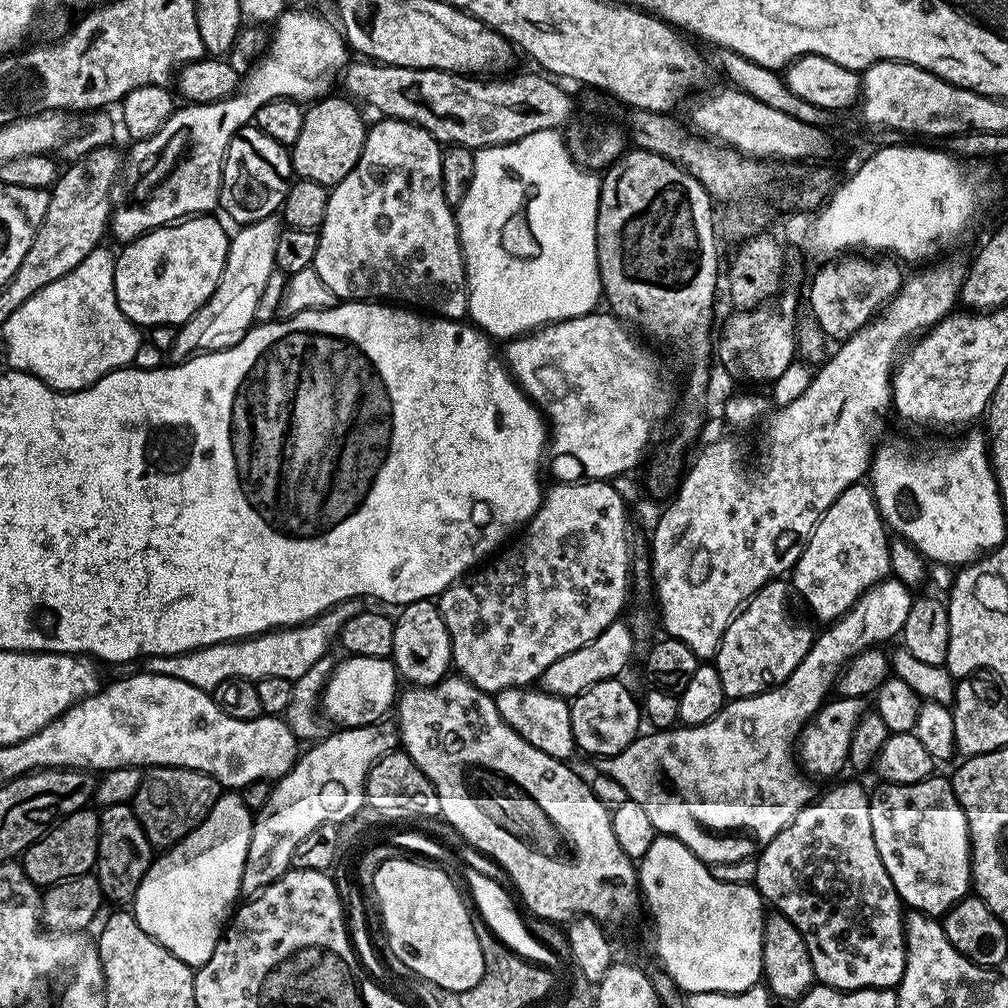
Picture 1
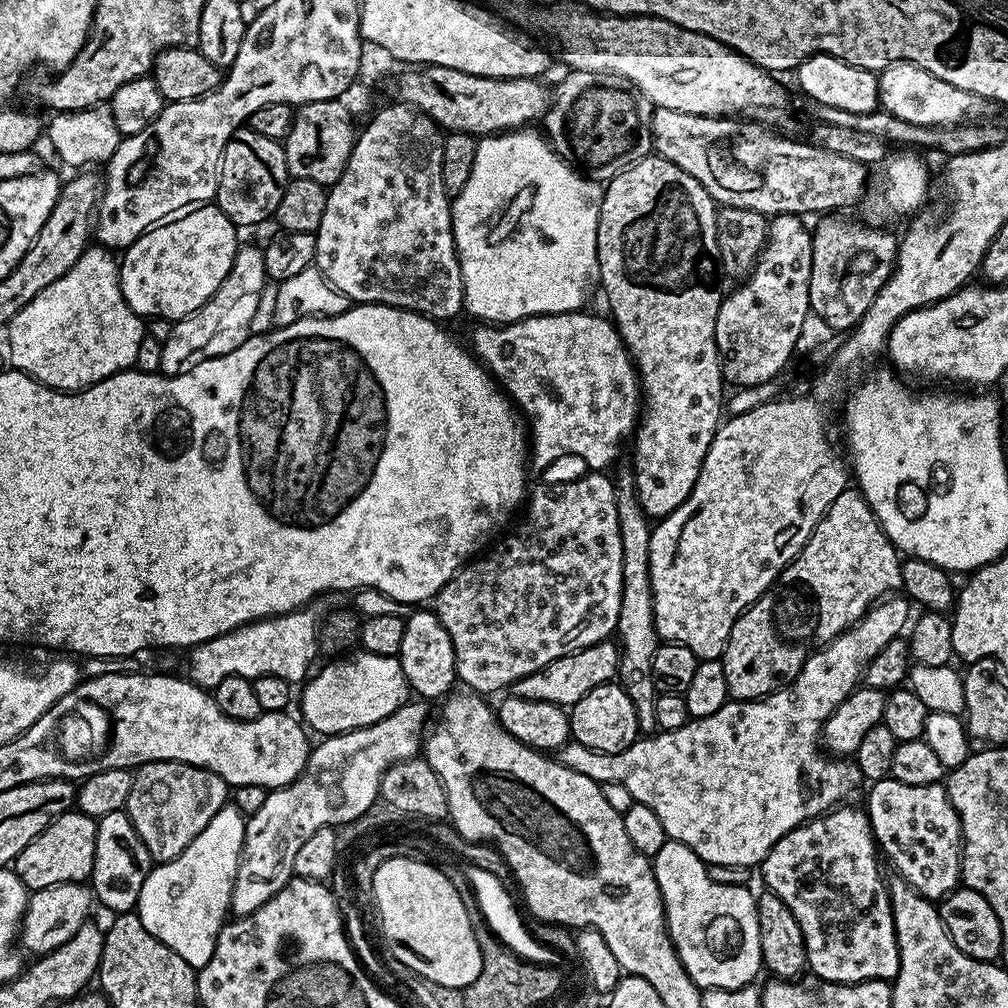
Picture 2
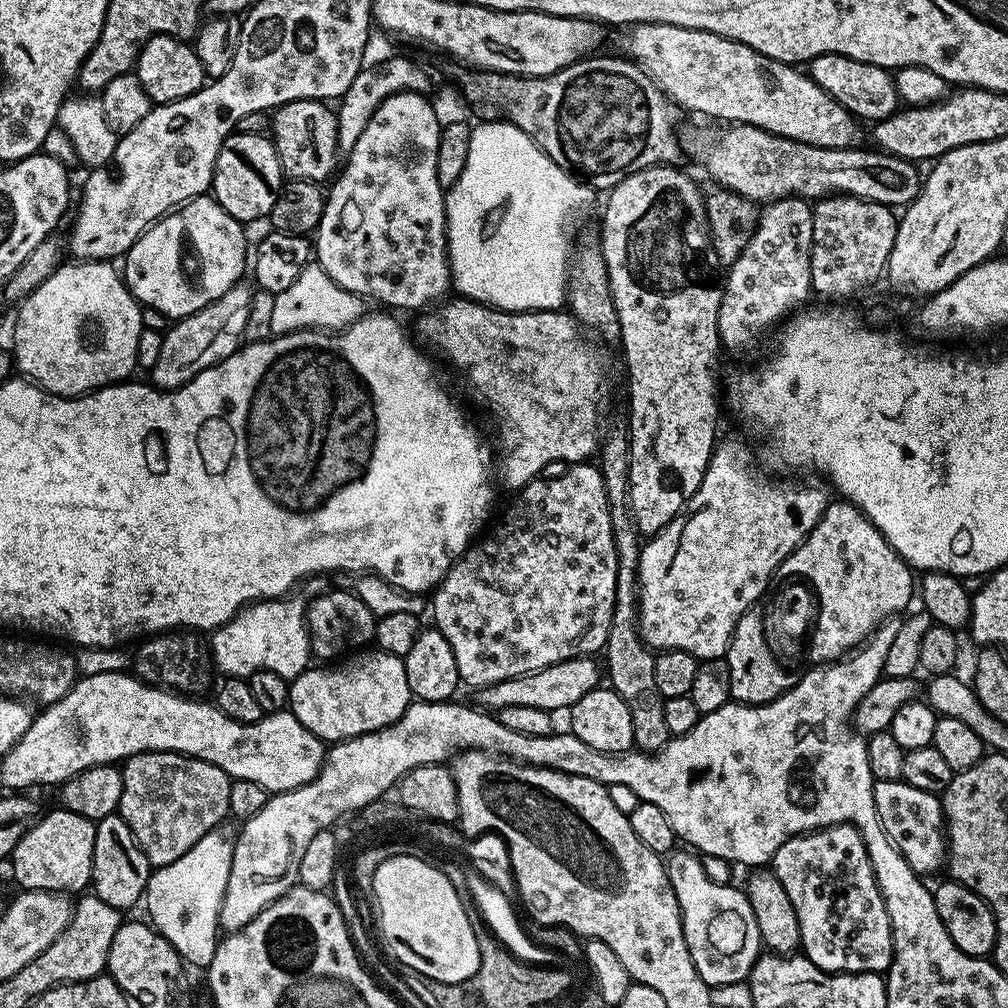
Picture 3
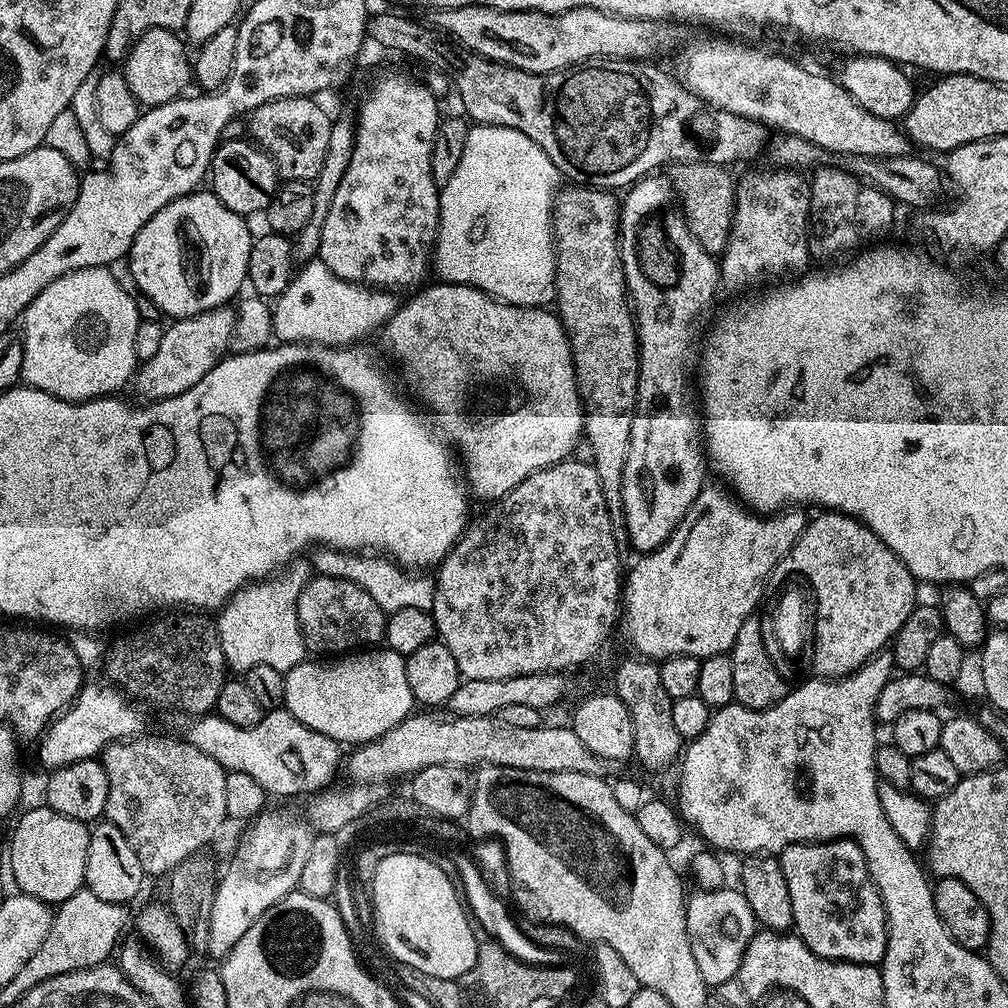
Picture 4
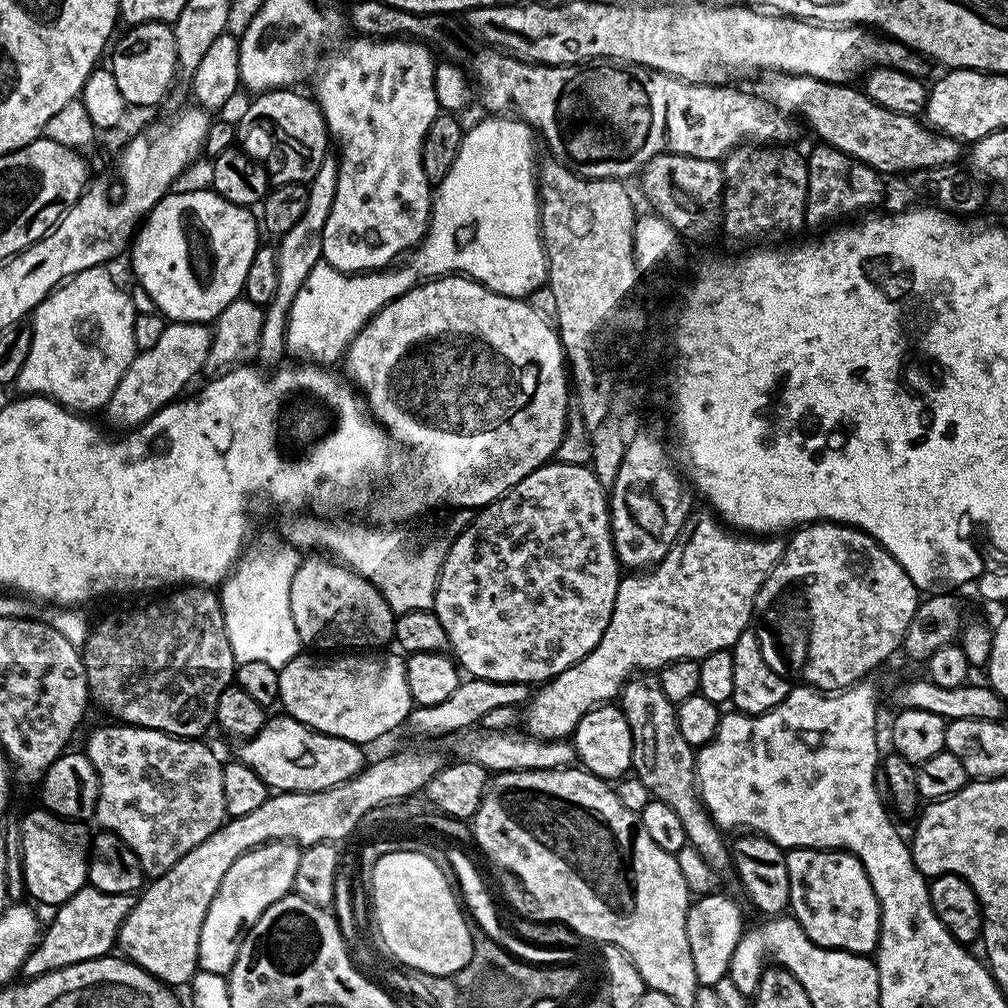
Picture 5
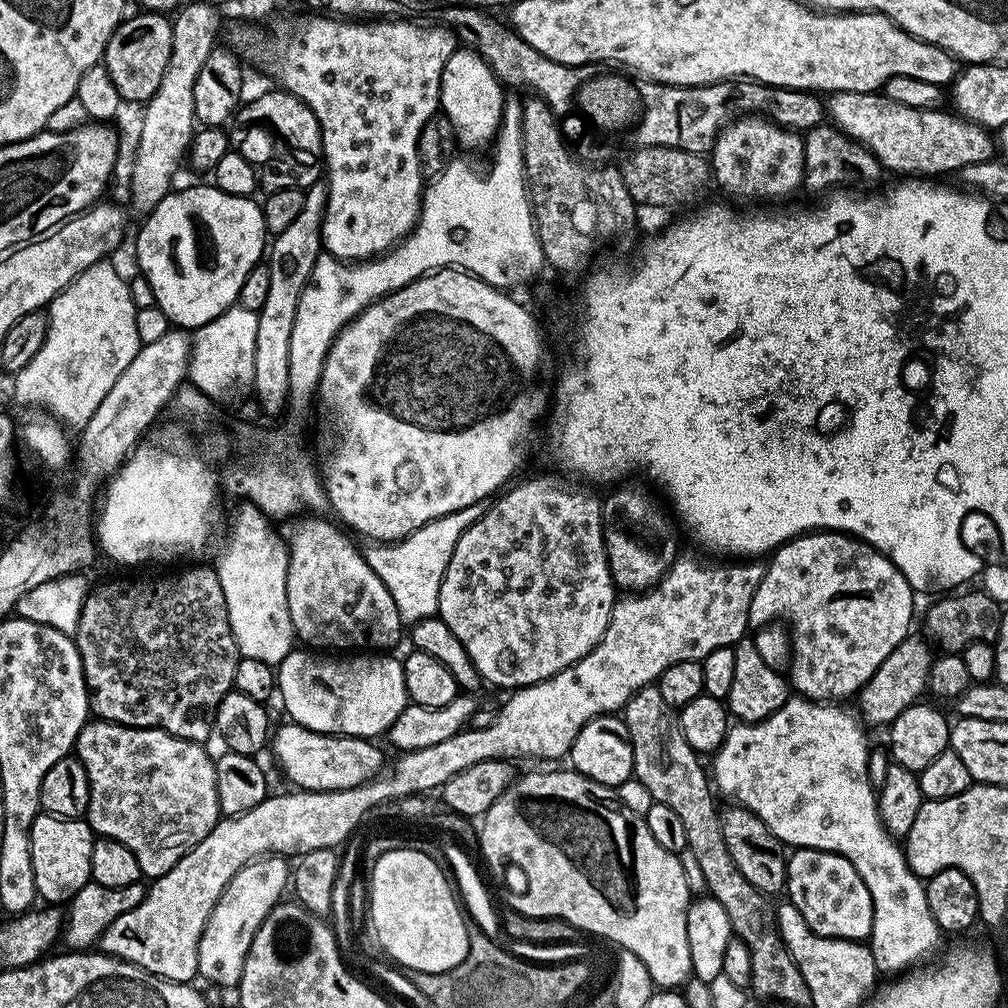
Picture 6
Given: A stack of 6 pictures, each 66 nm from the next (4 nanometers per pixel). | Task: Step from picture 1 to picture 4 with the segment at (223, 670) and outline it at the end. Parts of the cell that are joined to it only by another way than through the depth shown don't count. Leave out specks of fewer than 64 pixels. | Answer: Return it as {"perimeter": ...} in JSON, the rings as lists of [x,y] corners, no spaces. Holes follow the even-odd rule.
{"perimeter":[[[296,557],[285,567],[283,576],[275,577],[271,581],[272,586],[258,582],[245,585],[233,593],[219,611],[220,618],[216,620],[219,641],[222,642],[224,660],[231,671],[243,674],[251,666],[268,665],[287,673],[305,659],[307,648],[301,634],[297,602],[302,589],[314,578],[311,559]]]}

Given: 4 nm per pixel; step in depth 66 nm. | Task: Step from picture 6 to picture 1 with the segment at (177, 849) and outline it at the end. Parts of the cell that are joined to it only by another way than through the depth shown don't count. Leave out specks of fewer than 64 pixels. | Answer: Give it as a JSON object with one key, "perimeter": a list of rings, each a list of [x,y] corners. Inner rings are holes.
{"perimeter":[[[149,767],[141,775],[138,794],[131,805],[153,849],[167,850],[207,818],[221,795],[221,784],[205,772],[189,768]]]}

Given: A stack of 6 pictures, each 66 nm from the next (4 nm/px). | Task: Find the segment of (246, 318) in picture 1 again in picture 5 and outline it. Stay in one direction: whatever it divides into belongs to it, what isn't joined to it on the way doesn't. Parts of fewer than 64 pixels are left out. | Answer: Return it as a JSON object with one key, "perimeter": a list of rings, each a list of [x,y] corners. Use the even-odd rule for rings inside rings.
{"perimeter":[[[172,322],[160,332],[160,337],[148,349],[137,351],[130,362],[122,382],[108,399],[106,413],[117,424],[117,429],[131,430],[142,424],[167,404],[173,403],[176,396],[208,363],[208,351],[212,345],[212,328],[208,324],[182,324]]]}

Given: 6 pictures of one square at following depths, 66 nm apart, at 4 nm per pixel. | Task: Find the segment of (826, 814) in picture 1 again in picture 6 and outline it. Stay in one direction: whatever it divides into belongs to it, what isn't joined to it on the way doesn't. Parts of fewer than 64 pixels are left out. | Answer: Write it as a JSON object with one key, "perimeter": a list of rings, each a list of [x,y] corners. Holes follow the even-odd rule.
{"perimeter":[[[798,848],[787,857],[787,899],[806,918],[814,934],[826,938],[867,941],[874,926],[874,902],[866,882],[846,858],[817,848]]]}

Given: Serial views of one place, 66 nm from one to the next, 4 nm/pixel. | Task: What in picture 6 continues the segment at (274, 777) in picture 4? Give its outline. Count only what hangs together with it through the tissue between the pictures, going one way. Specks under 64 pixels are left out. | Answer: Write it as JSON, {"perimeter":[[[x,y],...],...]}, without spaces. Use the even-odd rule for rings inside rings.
{"perimeter":[[[295,722],[275,729],[270,740],[270,752],[276,755],[289,785],[306,792],[333,792],[362,786],[381,775],[384,756],[371,739],[363,736],[341,736],[330,732],[315,732]]]}

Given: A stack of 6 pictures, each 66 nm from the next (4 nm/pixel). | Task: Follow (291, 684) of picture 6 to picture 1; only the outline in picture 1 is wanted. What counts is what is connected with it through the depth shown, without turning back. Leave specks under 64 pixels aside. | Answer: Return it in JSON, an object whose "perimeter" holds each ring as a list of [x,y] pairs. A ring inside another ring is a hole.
{"perimeter":[[[365,656],[343,657],[325,682],[320,694],[319,707],[323,715],[329,716],[340,728],[361,728],[385,719],[388,711],[393,711],[398,700],[398,673],[391,659],[366,658]]]}

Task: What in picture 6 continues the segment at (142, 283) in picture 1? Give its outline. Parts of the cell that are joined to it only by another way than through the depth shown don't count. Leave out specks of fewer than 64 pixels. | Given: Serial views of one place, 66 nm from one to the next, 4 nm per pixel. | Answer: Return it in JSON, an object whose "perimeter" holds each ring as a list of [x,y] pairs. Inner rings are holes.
{"perimeter":[[[215,186],[176,191],[169,191],[168,196],[143,217],[144,225],[136,236],[136,264],[140,267],[137,268],[139,275],[144,276],[146,282],[150,282],[150,290],[154,290],[156,308],[164,311],[165,318],[173,320],[177,329],[195,330],[239,301],[246,274],[261,263],[266,252],[264,209],[255,204],[251,195],[235,196]]]}

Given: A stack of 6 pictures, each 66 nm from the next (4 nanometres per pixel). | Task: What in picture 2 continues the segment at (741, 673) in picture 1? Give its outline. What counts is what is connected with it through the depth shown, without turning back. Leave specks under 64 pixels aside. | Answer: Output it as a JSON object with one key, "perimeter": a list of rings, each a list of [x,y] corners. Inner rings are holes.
{"perimeter":[[[771,595],[759,596],[751,606],[734,622],[730,630],[730,638],[724,647],[723,661],[726,670],[726,686],[729,697],[737,700],[763,700],[772,692],[791,684],[792,679],[802,670],[806,659],[806,652],[803,652],[801,645],[796,642],[789,642],[776,632],[776,623],[772,617],[772,606],[774,600]]]}

